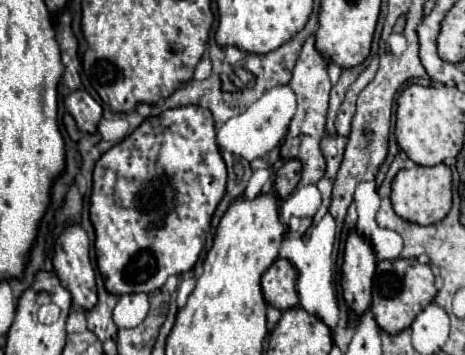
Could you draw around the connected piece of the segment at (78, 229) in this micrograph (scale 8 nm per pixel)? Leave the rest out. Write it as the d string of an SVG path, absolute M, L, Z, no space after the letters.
M67 224L55 240L53 268L73 296L73 304L89 310L97 304L95 272L89 262L89 238L81 224Z

